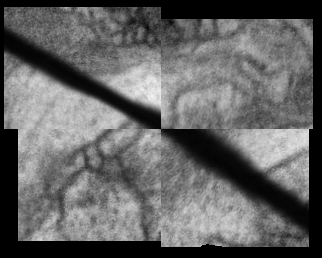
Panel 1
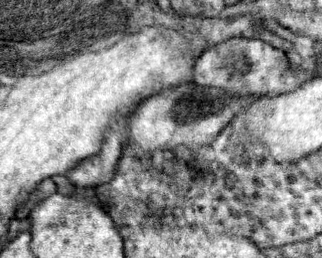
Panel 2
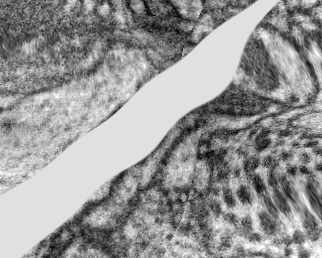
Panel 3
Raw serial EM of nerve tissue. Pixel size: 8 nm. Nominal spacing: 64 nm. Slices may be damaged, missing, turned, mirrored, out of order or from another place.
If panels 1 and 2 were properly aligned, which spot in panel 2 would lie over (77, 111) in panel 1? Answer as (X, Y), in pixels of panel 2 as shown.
(58, 117)

